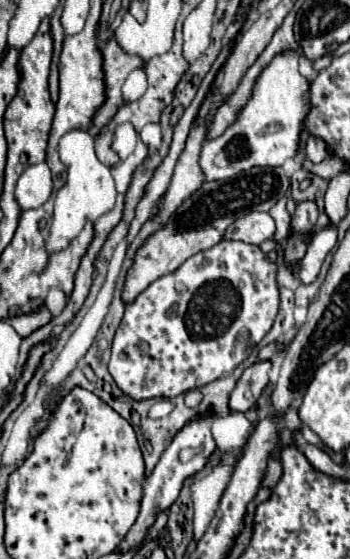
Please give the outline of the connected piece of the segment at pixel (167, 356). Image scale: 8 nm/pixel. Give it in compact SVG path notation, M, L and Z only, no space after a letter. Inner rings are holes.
M223 239L215 247L189 257L177 271L153 281L135 301L125 307L125 315L113 339L109 373L117 387L133 401L153 397L177 397L203 387L219 377L231 375L253 347L269 333L279 311L277 263L269 261L261 247Z

